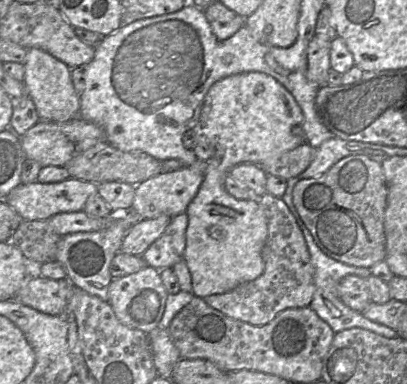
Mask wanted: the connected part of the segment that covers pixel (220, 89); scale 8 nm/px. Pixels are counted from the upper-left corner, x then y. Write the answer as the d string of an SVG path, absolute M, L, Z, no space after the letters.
M266 73L230 75L210 87L198 130L210 144L211 157L198 193L185 212L188 225L183 259L191 273L194 296L226 293L263 273L262 249L268 236L265 212L257 199L232 197L225 189L225 178L238 164L273 165L282 154L302 145L303 123L303 112L293 95Z

